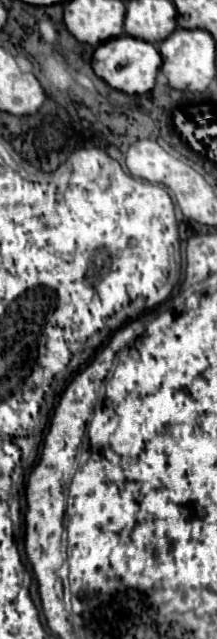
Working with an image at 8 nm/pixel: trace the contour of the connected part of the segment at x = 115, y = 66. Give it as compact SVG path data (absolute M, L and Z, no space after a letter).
M121 35L117 39L109 39L107 43L101 43L93 55L93 71L113 89L129 93L129 95L143 95L151 91L161 63L163 63L161 55L151 43L129 37L129 35Z

